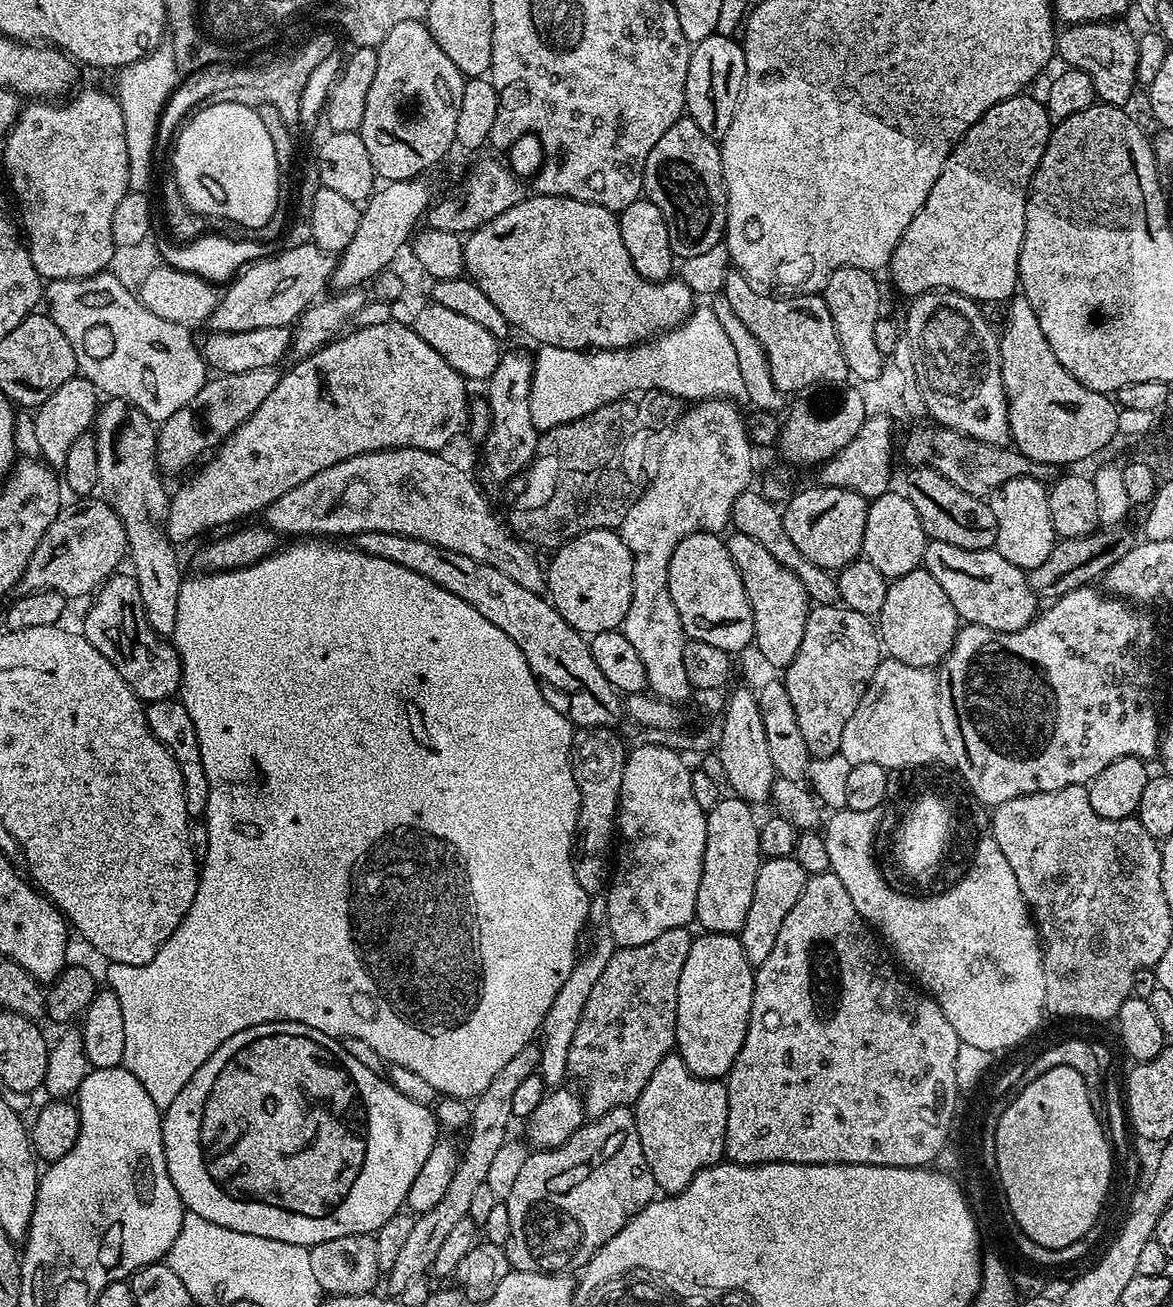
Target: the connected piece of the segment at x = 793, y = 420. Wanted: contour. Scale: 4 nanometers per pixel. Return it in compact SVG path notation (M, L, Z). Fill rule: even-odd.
M860 390L854 391L853 396L842 397L840 408L832 408L829 412L822 413L821 416L808 404L796 404L789 410L788 417L782 420L782 427L778 432L780 456L792 464L820 466L854 438L868 417Z

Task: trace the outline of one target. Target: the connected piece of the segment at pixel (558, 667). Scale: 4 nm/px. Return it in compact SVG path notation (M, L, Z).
M363 532L354 537L354 548L370 558L386 558L393 566L406 566L408 570L430 578L431 584L442 586L443 592L454 594L460 603L478 610L488 624L493 624L498 632L503 632L512 641L512 646L526 658L528 670L536 675L537 681L544 683L545 680L550 687L568 696L567 715L577 729L615 729L616 723L625 719L621 693L606 682L602 670L598 670L598 662L594 662L594 654L590 654L588 640L569 626L551 599L526 590L526 586L518 586L514 578L506 578L502 570L494 570L494 566L486 566L486 562L466 558L466 554L418 538Z

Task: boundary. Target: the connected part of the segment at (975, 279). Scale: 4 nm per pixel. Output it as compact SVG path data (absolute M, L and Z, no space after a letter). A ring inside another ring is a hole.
M1028 95L1011 96L1009 100L990 106L990 110L966 130L956 149L946 158L938 182L930 186L922 210L914 214L914 222L906 226L906 234L902 234L892 255L892 284L905 298L937 290L961 292L977 302L1008 302L1017 295L1020 283L1018 258L1026 230L1028 190L1054 127L1048 118L1047 107Z

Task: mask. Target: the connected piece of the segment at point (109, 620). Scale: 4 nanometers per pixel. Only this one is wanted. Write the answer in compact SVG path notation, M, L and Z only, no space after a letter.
M113 574L100 585L91 597L92 605L84 616L82 634L122 674L141 702L173 699L180 691L182 666L175 643L158 635L146 618L142 594L136 577L131 574Z

